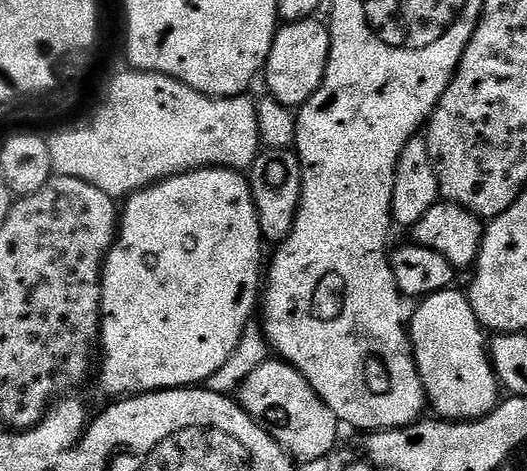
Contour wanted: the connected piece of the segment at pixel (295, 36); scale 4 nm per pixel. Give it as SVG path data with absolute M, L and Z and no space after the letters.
M319 19L293 21L276 29L273 47L265 66L267 90L276 101L288 107L303 105L323 86L331 50L331 30Z

